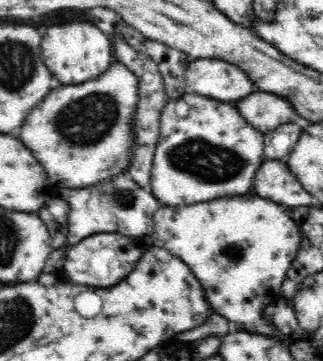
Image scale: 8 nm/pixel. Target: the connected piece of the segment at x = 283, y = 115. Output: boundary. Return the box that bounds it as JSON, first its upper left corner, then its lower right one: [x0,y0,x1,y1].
[237,92,295,132]

